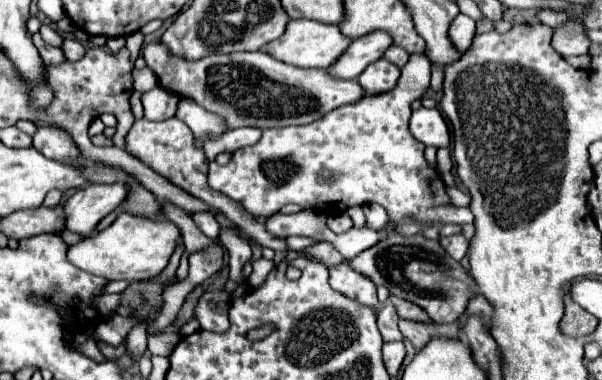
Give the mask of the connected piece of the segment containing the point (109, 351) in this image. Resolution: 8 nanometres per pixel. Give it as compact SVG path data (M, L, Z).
M127 337L123 341L123 343L117 348L108 346L108 344L103 341L99 341L97 343L97 346L106 359L118 359L125 353L126 344L127 344Z

